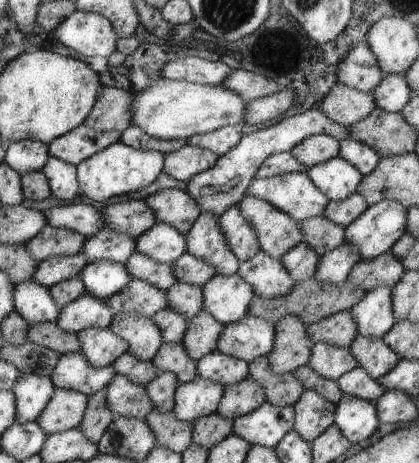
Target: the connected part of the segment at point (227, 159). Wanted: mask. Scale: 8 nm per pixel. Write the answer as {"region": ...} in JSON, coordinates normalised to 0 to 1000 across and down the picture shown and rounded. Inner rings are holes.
{"region":[[[752,233],[721,246],[683,253],[642,276],[623,276],[592,292],[580,292],[566,315],[518,341],[504,363],[456,384],[442,410],[456,419],[484,460],[508,460],[525,469],[544,449],[551,449],[551,443],[566,443],[587,421],[594,400],[611,384],[616,363],[640,337],[652,330],[690,330],[706,311],[742,292],[785,292],[816,305],[831,298],[831,276],[795,263]]]}

